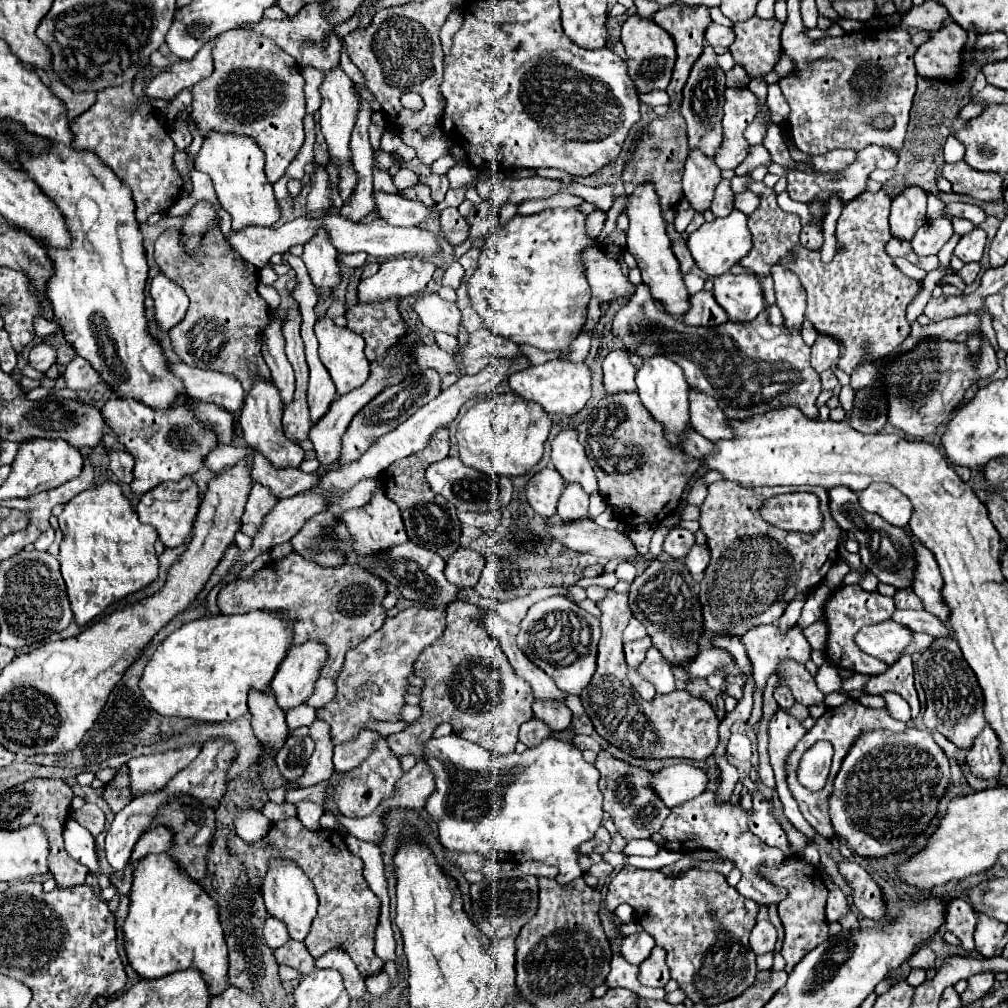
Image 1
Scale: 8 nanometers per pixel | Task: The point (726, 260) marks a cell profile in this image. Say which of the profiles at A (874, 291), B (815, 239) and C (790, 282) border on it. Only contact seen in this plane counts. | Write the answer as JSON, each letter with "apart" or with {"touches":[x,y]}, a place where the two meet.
{"A":{"touches":[750,238]},"B":"apart","C":"apart"}

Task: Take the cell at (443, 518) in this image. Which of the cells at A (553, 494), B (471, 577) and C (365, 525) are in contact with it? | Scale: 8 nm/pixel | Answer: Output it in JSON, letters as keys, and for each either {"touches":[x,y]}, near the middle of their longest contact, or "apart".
{"A":"apart","B":{"touches":[452,553]},"C":{"touches":[398,508]}}

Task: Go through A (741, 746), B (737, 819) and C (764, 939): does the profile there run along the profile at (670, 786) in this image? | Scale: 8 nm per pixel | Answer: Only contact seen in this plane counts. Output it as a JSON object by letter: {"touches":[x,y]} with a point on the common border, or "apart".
{"A":"apart","B":{"touches":[688,799]},"C":"apart"}

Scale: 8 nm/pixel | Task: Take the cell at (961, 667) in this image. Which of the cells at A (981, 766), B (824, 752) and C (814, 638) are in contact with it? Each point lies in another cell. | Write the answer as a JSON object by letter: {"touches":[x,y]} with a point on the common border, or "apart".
{"A":{"touches":[973,739]},"B":"apart","C":"apart"}

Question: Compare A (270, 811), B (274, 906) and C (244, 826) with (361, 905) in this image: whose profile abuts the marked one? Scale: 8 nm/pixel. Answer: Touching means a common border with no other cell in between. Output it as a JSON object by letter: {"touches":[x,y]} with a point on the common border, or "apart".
{"A":{"touches":[283,819]},"B":{"touches":[306,876]},"C":{"touches":[256,839]}}

